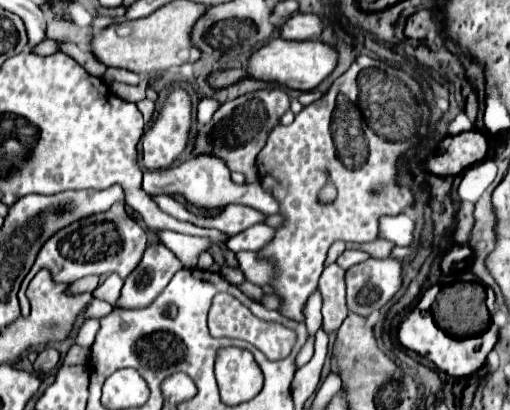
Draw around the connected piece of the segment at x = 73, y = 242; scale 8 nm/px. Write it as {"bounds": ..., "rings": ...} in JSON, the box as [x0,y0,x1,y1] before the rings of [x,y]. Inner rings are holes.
{"bounds":[18,204,146,316],"rings":[[[114,204],[108,212],[94,214],[90,218],[78,220],[78,222],[62,228],[42,246],[40,256],[36,258],[32,270],[28,272],[28,276],[22,282],[22,288],[18,292],[22,316],[28,316],[26,288],[38,270],[42,270],[42,268],[50,270],[52,278],[58,284],[72,284],[74,280],[84,278],[84,274],[112,274],[112,272],[116,272],[116,274],[120,274],[120,278],[126,278],[140,262],[144,248],[146,248],[146,230],[126,214],[122,204]]]}

